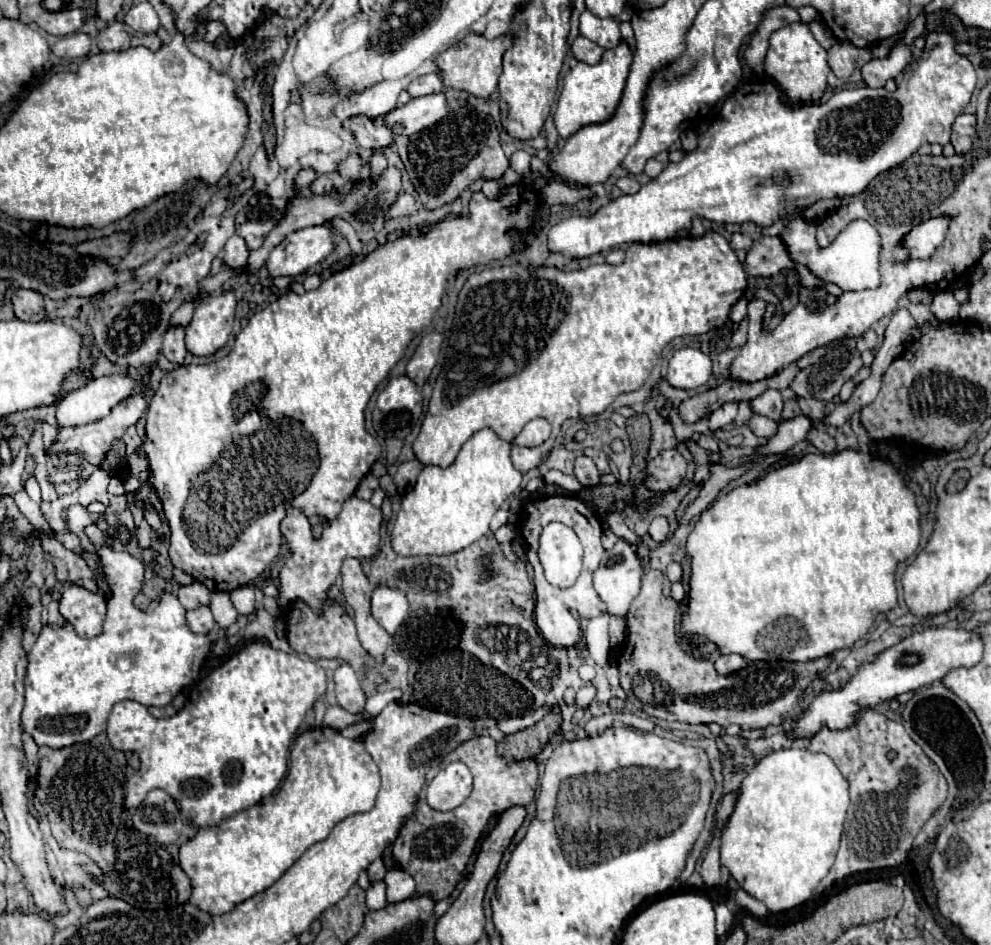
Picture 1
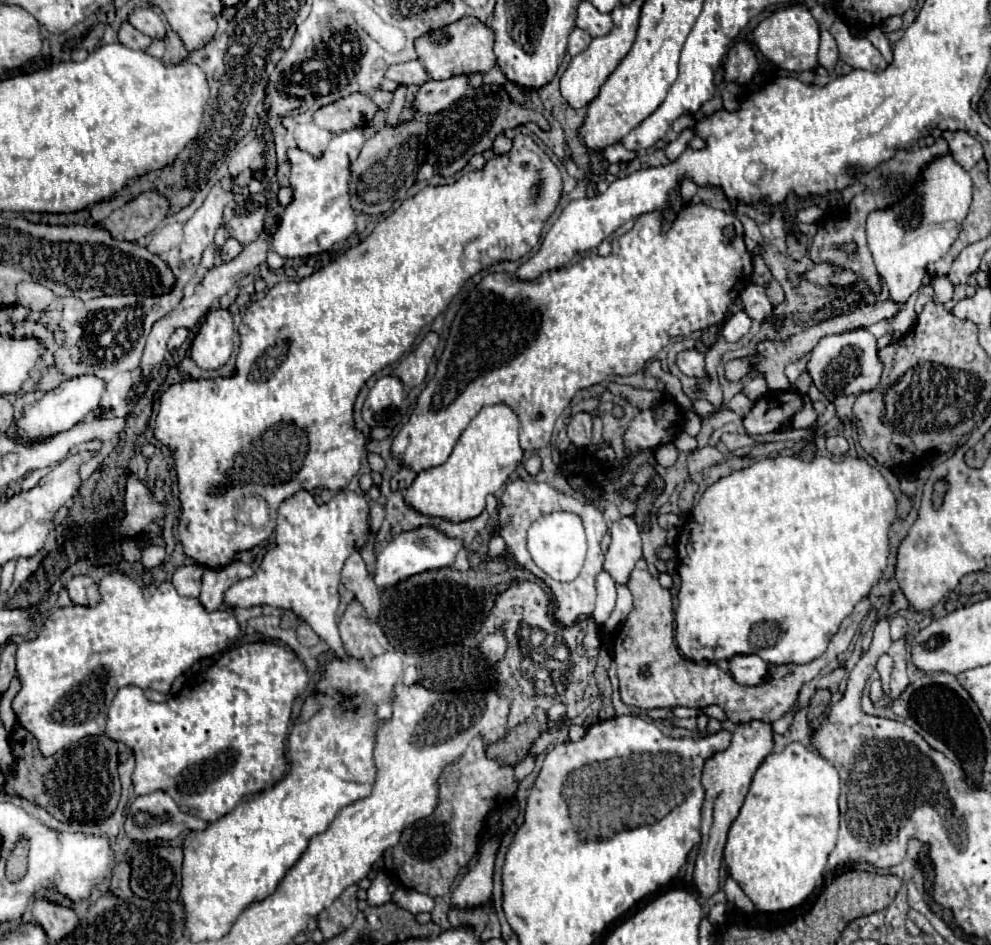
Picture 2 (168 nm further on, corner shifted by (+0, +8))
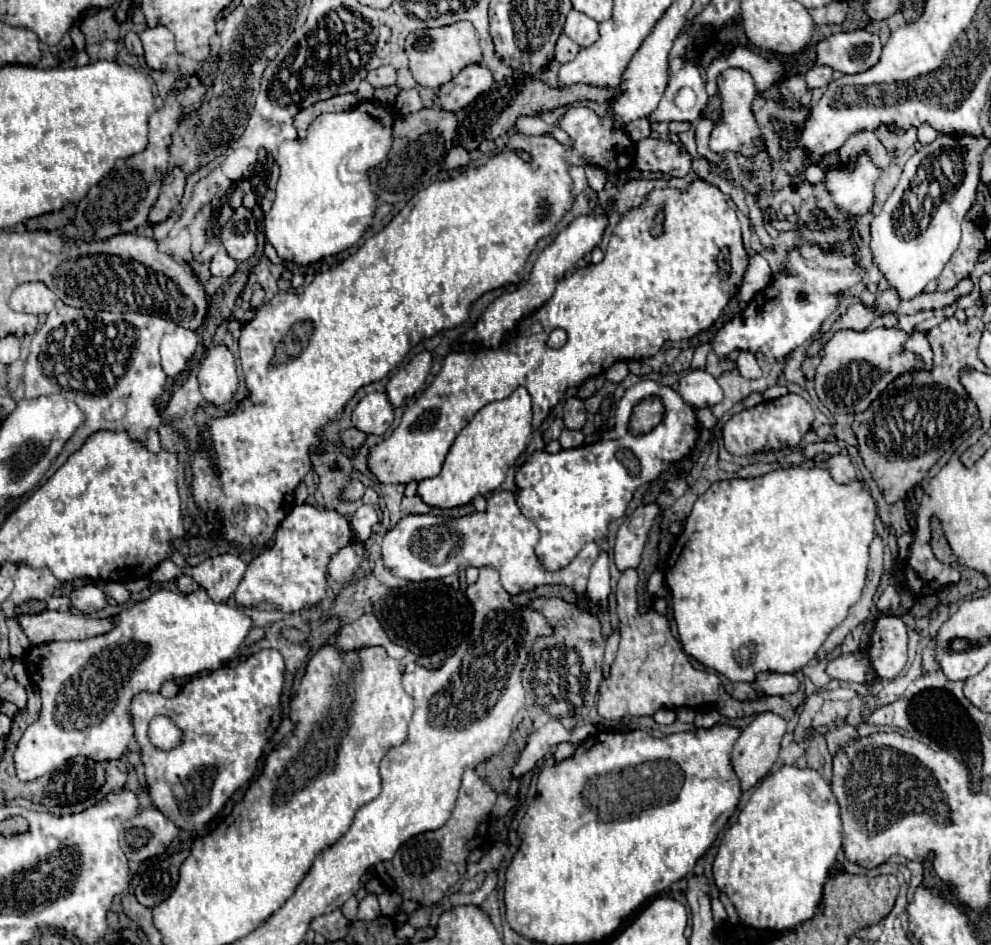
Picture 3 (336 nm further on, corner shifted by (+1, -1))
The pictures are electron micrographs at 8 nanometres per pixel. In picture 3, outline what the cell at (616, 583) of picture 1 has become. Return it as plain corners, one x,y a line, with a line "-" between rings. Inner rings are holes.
644,505
624,519
614,541
614,563
618,571
638,567
644,543
648,539
648,531
658,511
660,511
658,505

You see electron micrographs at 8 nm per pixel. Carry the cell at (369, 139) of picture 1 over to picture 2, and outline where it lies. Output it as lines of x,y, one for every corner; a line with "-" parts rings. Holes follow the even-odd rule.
349,94
335,104
327,104
313,114
313,122
329,132
343,132
353,126
361,126
365,120
371,122
377,112
369,94

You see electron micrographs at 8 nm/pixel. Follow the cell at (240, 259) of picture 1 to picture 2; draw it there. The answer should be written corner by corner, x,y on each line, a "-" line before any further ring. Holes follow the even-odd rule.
227,238
227,242
225,242
223,248
221,248
221,260
223,260
223,262
233,260
241,250
243,250
243,246
241,246
235,238

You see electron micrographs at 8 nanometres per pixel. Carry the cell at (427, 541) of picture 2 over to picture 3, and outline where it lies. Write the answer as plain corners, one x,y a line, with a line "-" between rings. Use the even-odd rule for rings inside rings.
496,491
488,497
488,507
484,513
474,513
460,519
444,519
434,515
408,515
400,519
398,525
384,537
382,561
384,569
396,577
428,579
442,579
458,571
458,567
466,569
468,565
492,565
498,569
502,587
510,595
518,595
540,585
566,585
576,595
584,597
588,573
600,555
600,547
592,541
566,569
558,573
546,573
540,569
538,559
534,555
534,545
538,543
538,539
538,527
520,511
516,503
516,493

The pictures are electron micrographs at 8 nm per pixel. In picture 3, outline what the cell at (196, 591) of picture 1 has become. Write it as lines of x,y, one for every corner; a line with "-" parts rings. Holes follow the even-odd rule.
180,575
178,579
176,579
176,585
178,585
178,589
182,591
182,593
194,593
194,591
198,591
198,583
192,579
192,577
188,577
188,575

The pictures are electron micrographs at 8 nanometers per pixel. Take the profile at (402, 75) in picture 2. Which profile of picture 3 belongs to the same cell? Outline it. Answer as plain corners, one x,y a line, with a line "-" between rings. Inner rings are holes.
382,65
374,71
370,71
366,81
370,81
374,87
388,87
388,85
396,83
396,77
398,77
398,71
392,65

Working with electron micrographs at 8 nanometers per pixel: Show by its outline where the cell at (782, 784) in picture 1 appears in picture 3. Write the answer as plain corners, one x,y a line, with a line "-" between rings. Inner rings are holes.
780,767
754,789
748,805
740,811
736,823
720,839
714,859
716,887
730,897
740,919
756,929
792,929
798,923
814,917
828,869
836,861
842,843
840,807
830,785
816,769
810,767

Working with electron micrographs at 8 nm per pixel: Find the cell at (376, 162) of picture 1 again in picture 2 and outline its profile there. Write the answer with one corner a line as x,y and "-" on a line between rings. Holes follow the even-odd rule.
399,86
395,92
393,92
393,102
389,106
389,116
387,116
387,124
395,124
405,108
405,92
407,92
407,86

